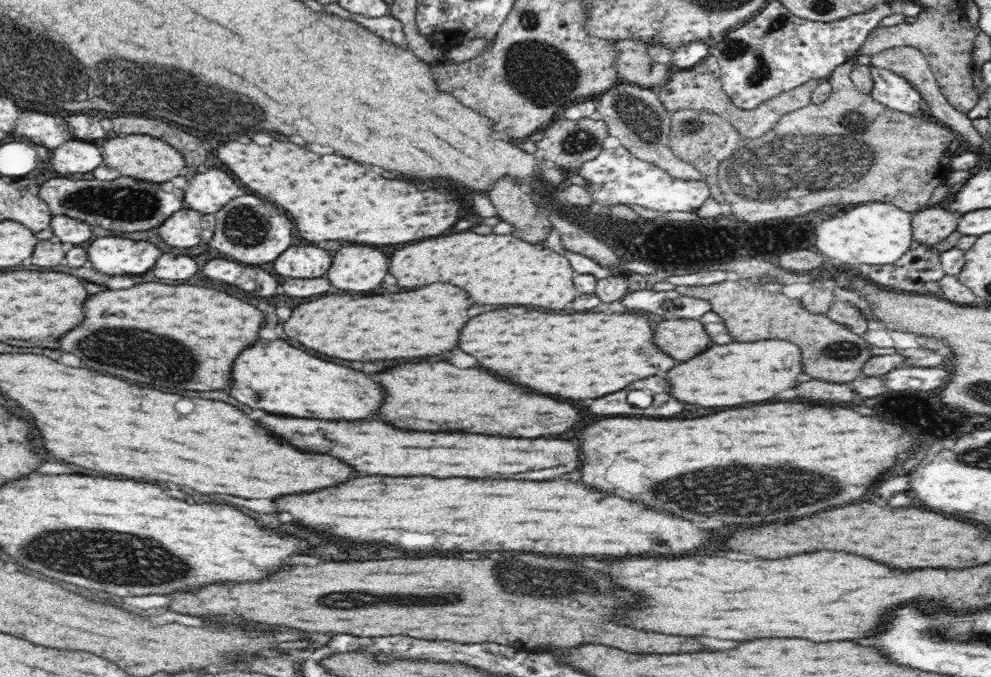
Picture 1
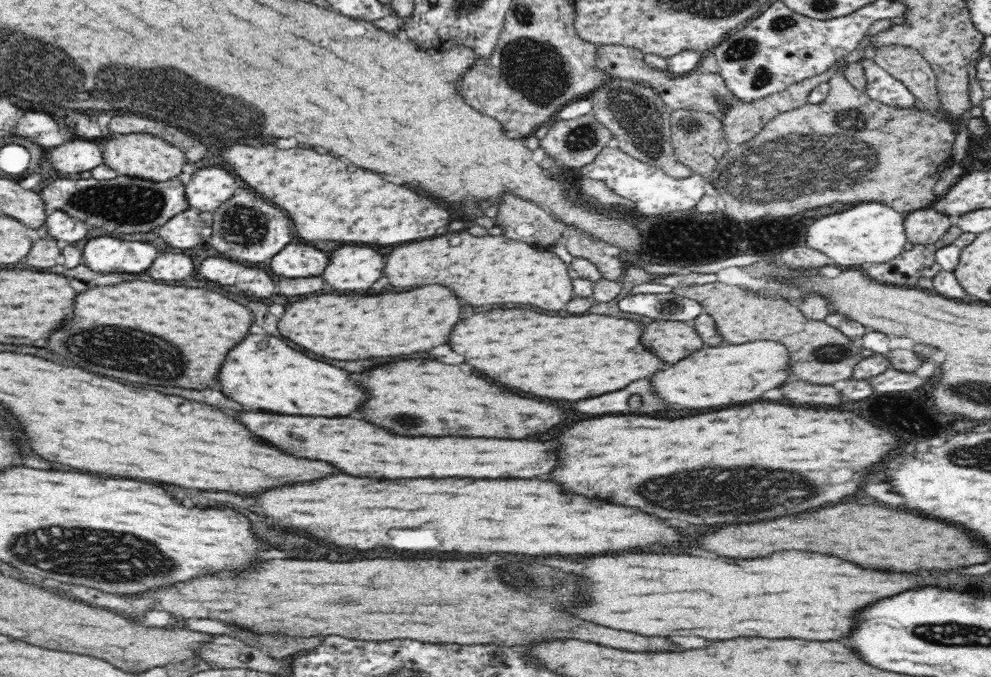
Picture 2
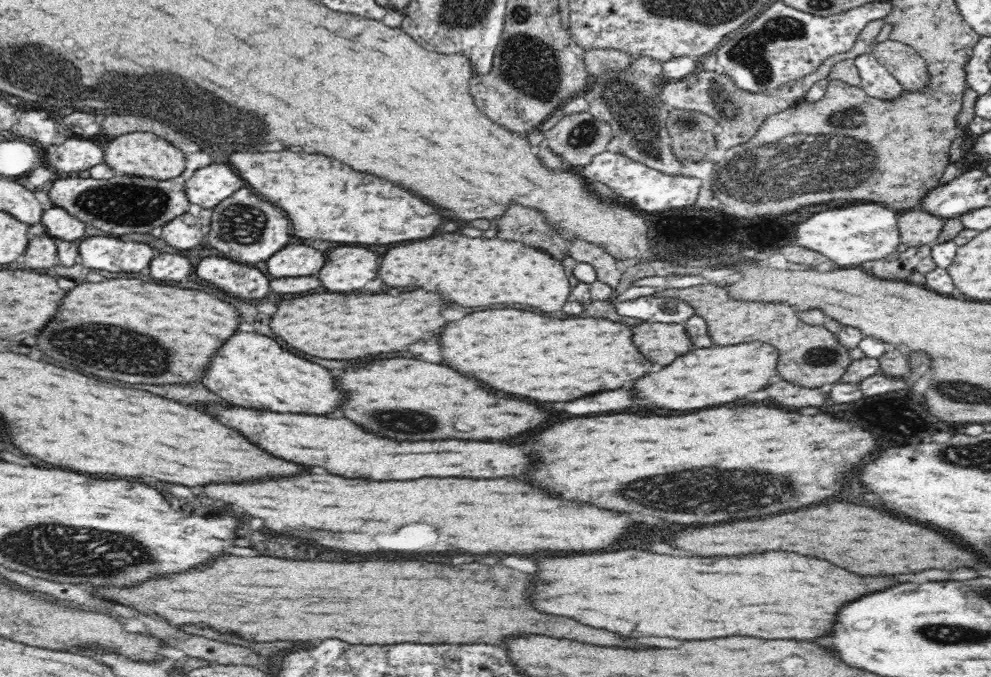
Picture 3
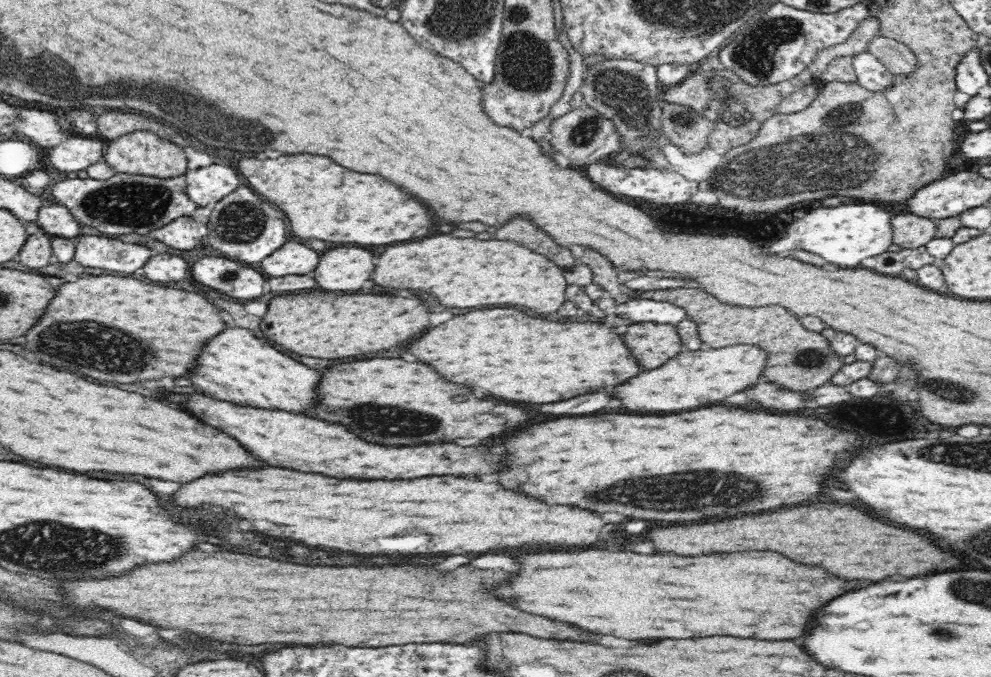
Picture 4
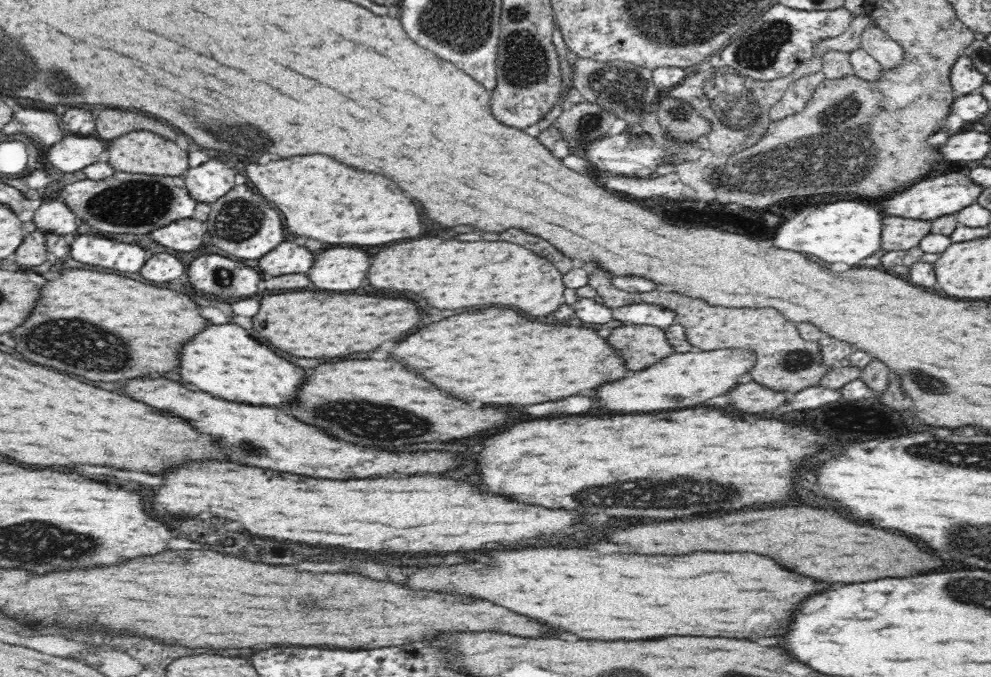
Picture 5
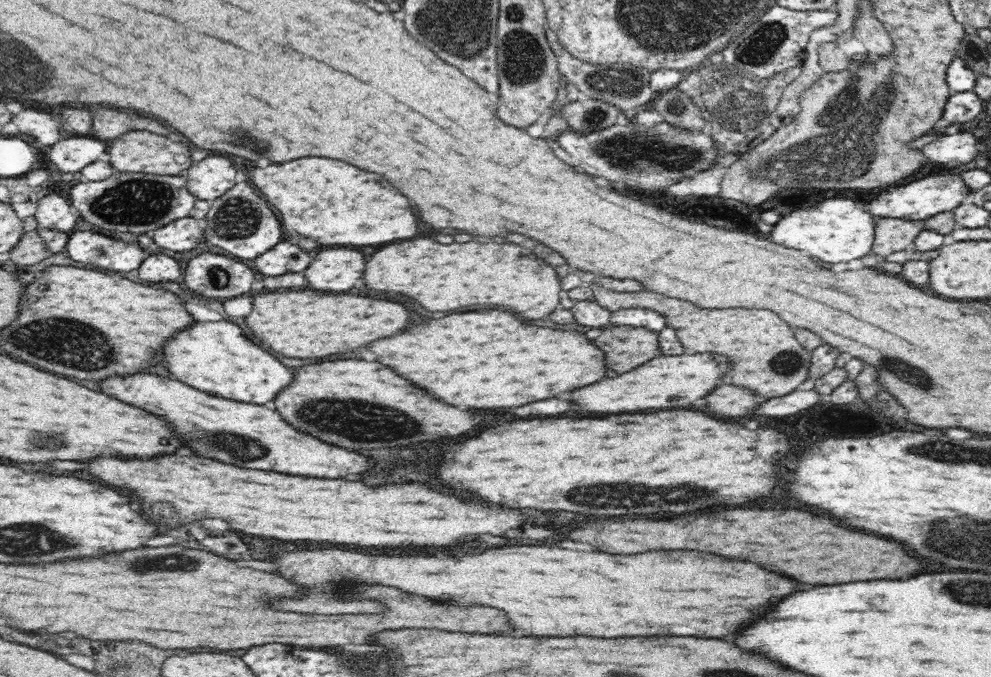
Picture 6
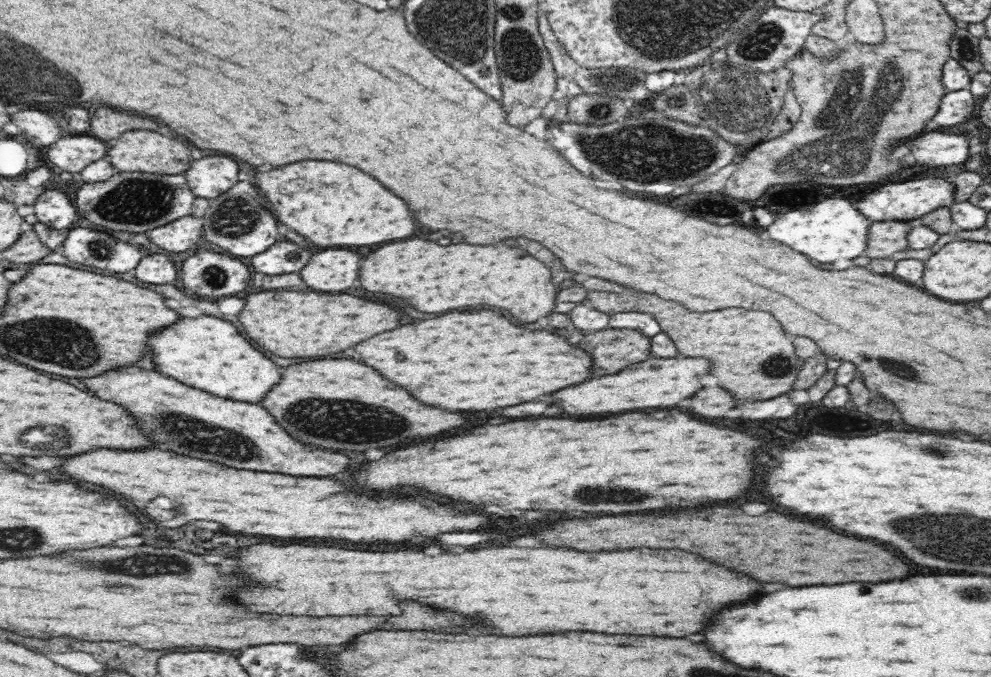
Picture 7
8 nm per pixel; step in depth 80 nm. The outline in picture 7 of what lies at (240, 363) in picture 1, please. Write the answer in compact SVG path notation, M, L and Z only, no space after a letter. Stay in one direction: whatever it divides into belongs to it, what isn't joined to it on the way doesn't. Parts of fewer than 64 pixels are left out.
M214 316L180 318L176 324L166 326L152 336L152 348L154 366L162 374L214 396L240 402L260 402L262 396L280 380L280 372L274 362L252 348L232 323Z

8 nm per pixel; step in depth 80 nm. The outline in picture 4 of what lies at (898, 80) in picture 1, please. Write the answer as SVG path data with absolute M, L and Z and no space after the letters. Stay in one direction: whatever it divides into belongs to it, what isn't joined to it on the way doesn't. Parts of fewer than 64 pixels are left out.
M870 51L850 56L857 82L868 90L884 90L892 84L893 74Z

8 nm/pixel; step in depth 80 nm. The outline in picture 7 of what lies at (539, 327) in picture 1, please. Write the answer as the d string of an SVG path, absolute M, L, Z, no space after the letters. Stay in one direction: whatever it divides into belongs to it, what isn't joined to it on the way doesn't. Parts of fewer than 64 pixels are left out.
M492 310L450 312L418 324L406 324L360 342L360 346L354 346L354 352L358 352L358 362L372 366L384 378L402 386L426 406L436 406L442 410L494 410L530 402L560 388L584 382L590 378L592 366L590 356L568 344L562 336L514 326L510 320Z

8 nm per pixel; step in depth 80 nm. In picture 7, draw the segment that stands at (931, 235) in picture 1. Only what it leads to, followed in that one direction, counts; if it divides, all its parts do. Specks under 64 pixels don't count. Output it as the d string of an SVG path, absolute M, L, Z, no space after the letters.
M908 221L874 222L866 234L867 246L862 256L890 259L896 252L909 250L908 234L913 223Z

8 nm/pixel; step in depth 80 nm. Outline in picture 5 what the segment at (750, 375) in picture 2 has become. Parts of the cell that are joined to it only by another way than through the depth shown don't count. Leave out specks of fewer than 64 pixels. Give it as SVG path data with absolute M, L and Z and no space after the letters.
M693 350L688 353L670 354L650 366L648 370L634 372L634 376L620 382L608 382L596 388L596 402L602 408L614 412L652 412L652 410L678 410L702 404L710 398L726 394L740 380L746 380L746 372L754 366L754 354L742 350Z

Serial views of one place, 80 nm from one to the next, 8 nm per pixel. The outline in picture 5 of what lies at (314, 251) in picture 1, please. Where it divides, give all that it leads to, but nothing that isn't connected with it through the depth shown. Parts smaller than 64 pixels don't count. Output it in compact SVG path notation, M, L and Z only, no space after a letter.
M283 242L276 246L276 250L268 252L266 256L259 258L262 275L280 276L280 274L304 274L310 270L314 262L314 254L294 242Z

